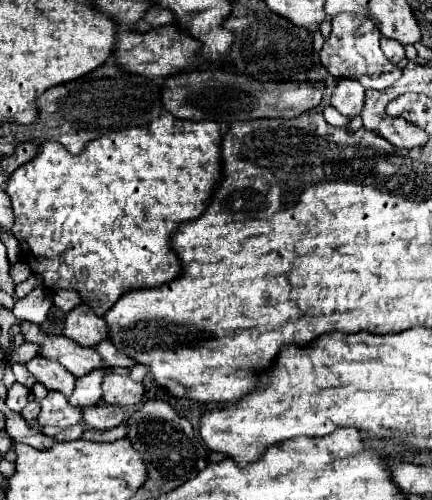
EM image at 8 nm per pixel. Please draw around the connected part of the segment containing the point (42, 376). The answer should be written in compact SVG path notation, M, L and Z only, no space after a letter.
M34 357L32 361L26 363L26 367L38 379L38 383L46 385L46 389L60 391L66 397L72 395L76 377L70 371L66 371L60 363L50 361L50 359L44 359L44 357Z

